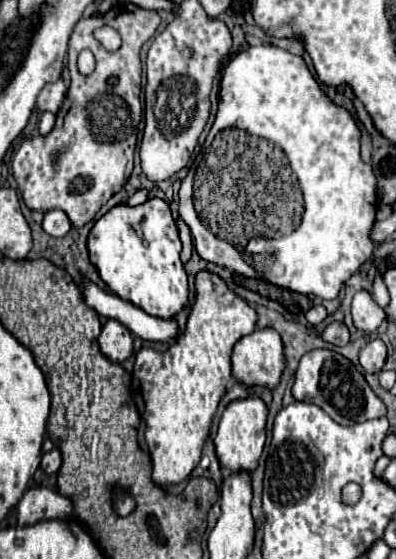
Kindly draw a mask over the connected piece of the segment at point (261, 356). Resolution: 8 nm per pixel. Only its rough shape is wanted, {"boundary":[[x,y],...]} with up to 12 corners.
{"boundary":[[273,328],[243,336],[231,368],[245,388],[275,390],[285,352]]}

